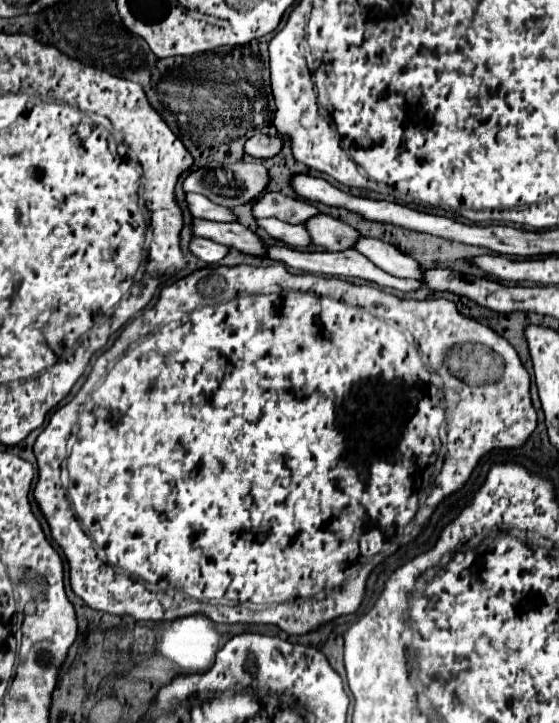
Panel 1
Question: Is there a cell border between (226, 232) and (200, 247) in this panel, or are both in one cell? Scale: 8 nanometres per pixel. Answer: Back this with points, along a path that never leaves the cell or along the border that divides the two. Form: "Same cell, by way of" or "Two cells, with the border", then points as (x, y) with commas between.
Two cells, with the border (194, 236), (209, 238), (211, 239), (211, 241), (214, 241), (215, 243), (220, 243), (221, 245), (224, 245), (228, 248)

